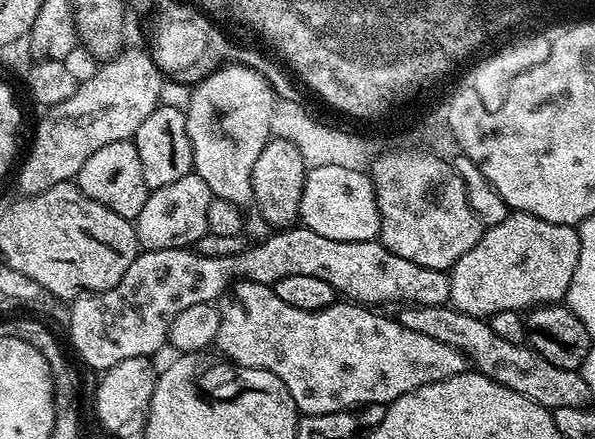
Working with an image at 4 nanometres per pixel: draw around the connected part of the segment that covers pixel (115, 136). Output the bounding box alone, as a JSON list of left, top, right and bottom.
[17,48,163,194]

